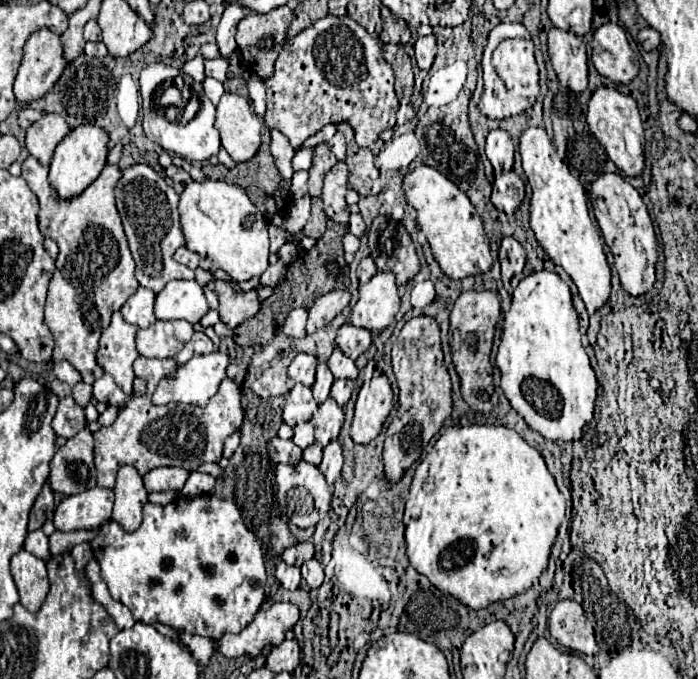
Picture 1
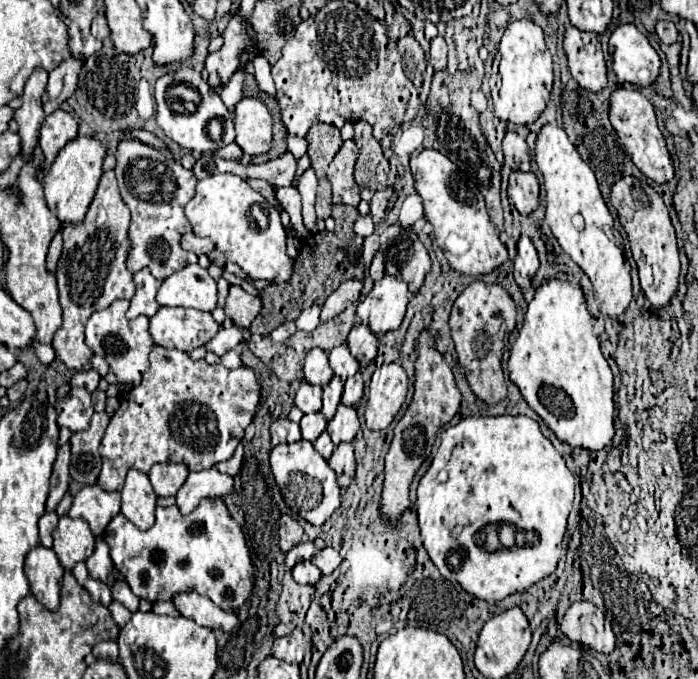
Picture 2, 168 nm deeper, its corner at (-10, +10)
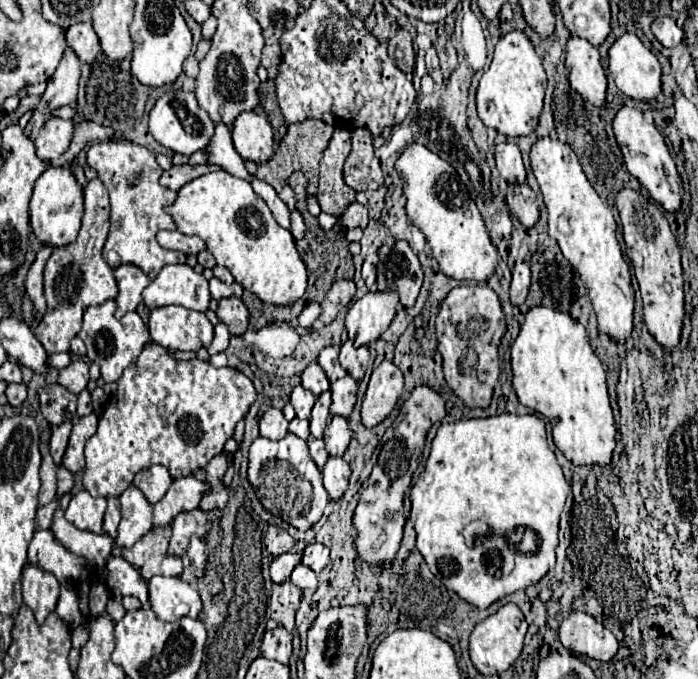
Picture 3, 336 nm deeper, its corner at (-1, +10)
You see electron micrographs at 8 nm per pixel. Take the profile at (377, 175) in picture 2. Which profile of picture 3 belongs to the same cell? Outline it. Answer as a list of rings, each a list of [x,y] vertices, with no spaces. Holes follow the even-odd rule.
[[[354,128],[352,132],[352,152],[344,164],[344,182],[356,190],[366,192],[382,184],[380,160],[374,156],[372,134],[368,128]]]

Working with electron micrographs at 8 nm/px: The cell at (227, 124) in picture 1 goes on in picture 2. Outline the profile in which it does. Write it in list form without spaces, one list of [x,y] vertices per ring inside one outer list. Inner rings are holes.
[[[243,98],[235,108],[235,142],[249,156],[271,150],[271,114],[257,98]]]

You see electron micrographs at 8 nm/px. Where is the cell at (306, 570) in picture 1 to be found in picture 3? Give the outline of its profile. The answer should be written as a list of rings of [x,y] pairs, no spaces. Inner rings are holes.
[[[308,544],[304,554],[302,554],[302,564],[312,568],[316,574],[322,572],[326,568],[326,564],[330,562],[330,550],[324,544]]]

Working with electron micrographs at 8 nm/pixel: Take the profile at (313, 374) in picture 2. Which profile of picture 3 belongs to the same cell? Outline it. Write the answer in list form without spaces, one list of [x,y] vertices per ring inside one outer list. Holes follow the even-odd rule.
[[[312,362],[306,366],[306,370],[302,372],[302,386],[310,390],[314,396],[320,396],[324,390],[330,388],[330,382],[318,362]]]

